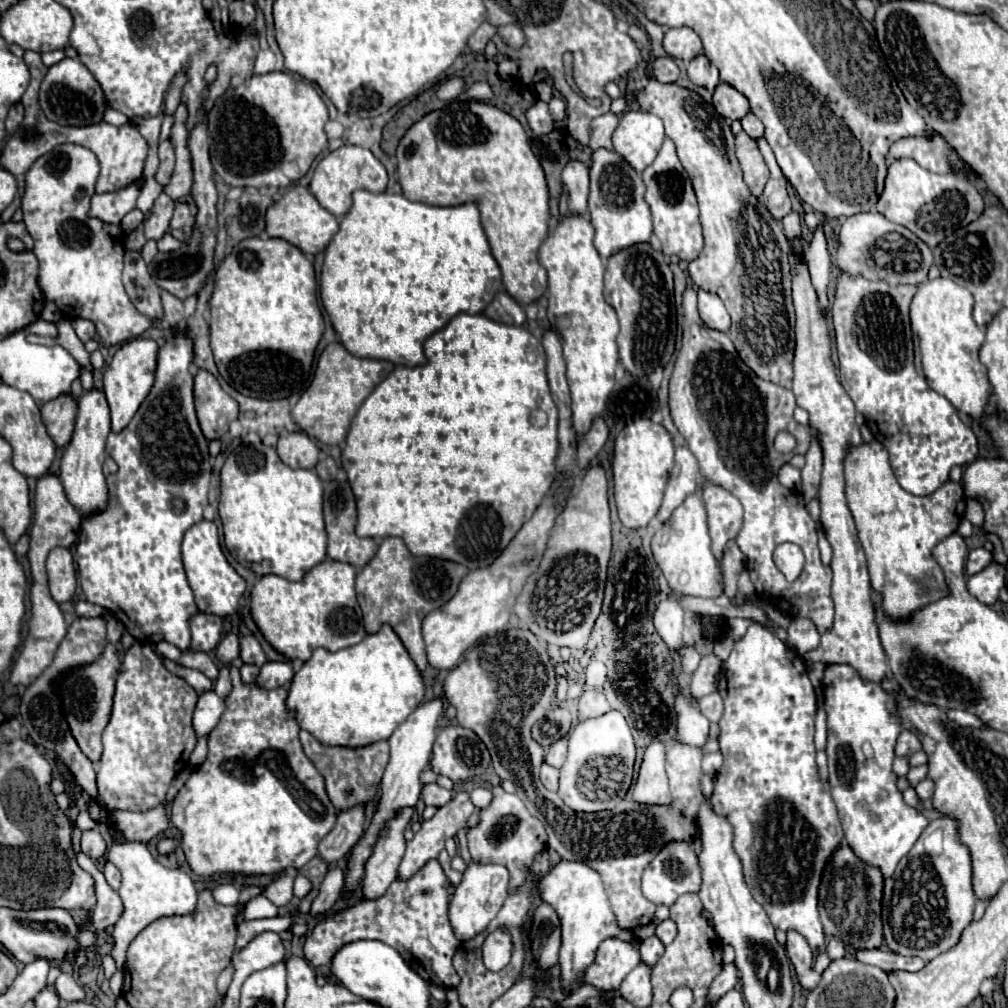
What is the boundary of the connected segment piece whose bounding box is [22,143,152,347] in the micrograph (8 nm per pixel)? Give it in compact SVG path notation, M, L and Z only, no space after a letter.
M74 143L58 145L52 153L36 159L26 173L22 211L26 229L34 239L32 253L40 263L38 281L44 297L54 301L66 317L70 315L68 319L84 317L94 321L98 335L110 347L140 337L152 327L152 321L140 317L124 293L121 227L90 217L90 197L98 173L98 159L90 149Z

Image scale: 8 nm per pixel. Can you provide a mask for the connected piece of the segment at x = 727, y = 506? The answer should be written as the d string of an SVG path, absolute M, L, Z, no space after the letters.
M704 483L702 501L708 513L710 537L714 543L714 553L722 559L722 549L728 539L734 539L742 525L742 505L740 501L714 483Z

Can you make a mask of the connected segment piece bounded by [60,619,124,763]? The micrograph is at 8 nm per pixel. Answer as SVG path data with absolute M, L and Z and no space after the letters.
M108 619L106 627L108 627L108 645L106 645L102 657L96 663L86 665L84 669L74 669L60 685L60 699L62 699L64 711L66 711L66 721L72 729L72 735L76 737L76 743L80 745L82 753L92 763L98 763L100 755L102 755L102 731L106 729L106 725L110 721L114 685L116 685L118 667L120 667L116 643L120 641L122 631L124 631L124 625L120 625L120 621L116 621L116 619Z

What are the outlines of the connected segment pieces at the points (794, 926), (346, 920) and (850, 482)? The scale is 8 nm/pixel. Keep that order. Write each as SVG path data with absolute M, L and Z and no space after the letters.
M750 625L746 635L734 643L734 649L730 653L730 657L726 659L726 663L722 665L722 673L720 673L720 685L718 689L724 695L724 713L722 719L718 721L720 725L720 753L724 755L724 763L720 767L720 771L716 773L716 785L714 785L714 793L712 793L712 807L716 813L728 817L728 821L734 825L734 849L738 853L738 857L742 859L744 865L744 879L748 889L752 891L752 895L756 897L756 901L760 901L760 905L764 905L772 925L780 931L798 931L800 935L804 935L804 939L808 941L810 949L814 953L818 953L820 949L824 949L826 945L826 937L820 929L820 917L818 917L818 885L820 885L820 877L824 871L824 865L828 863L828 857L832 855L832 849L836 849L836 845L840 845L844 841L844 833L840 827L840 819L838 819L838 811L836 805L830 797L830 783L820 779L818 773L818 765L816 765L816 747L814 747L814 719L816 719L816 693L814 687L808 679L806 667L796 667L798 663L798 655L794 653L794 649L790 649L786 643L782 643L776 635L772 635L770 631L766 631L760 625Z
M436 859L428 861L412 879L394 881L376 901L360 901L354 907L320 921L306 937L304 955L312 965L330 965L332 957L344 945L360 939L376 939L394 947L408 965L428 983L452 989L460 977L452 967L452 957L460 945L448 921L448 877Z
M882 443L850 445L844 455L846 501L868 561L872 589L882 593L884 611L894 619L910 617L918 607L948 593L944 573L932 559L936 543L952 535L964 517L966 497L960 483L946 481L934 493L916 497L900 487Z

